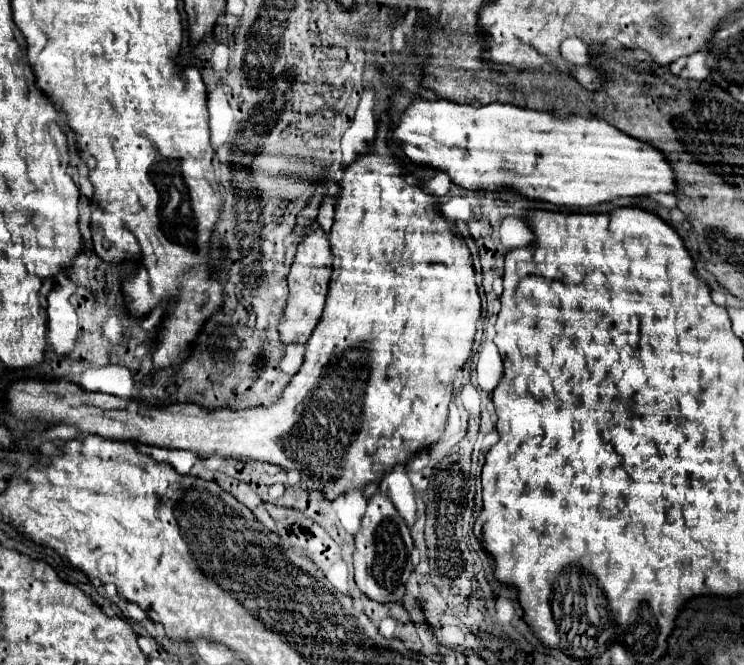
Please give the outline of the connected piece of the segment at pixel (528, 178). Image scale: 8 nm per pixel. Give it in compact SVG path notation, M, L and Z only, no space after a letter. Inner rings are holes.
M412 101L394 127L404 155L430 169L444 171L452 183L470 191L516 191L526 199L546 201L564 207L590 207L618 197L674 193L674 173L666 157L652 145L638 141L602 119L584 119L578 115L556 117L544 111L520 109L516 105L490 103L484 107L458 105L450 101Z

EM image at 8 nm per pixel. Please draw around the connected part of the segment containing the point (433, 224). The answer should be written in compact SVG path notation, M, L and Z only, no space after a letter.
M382 123L378 127L378 135L374 141L374 149L368 155L358 157L342 177L342 189L340 189L340 199L336 205L336 215L334 215L334 225L330 231L330 249L332 249L332 281L326 297L326 307L324 313L312 333L312 337L306 343L306 355L300 371L294 375L290 385L284 389L282 397L278 399L276 405L270 407L252 407L244 411L232 411L232 409L216 409L216 411L206 411L194 403L180 403L180 405L170 405L170 407L146 407L130 399L106 395L106 393L88 393L82 387L68 383L68 381L54 381L54 383L44 383L44 381L16 381L8 389L8 407L10 413L16 419L40 419L56 425L74 425L84 433L100 435L110 441L134 441L142 445L156 445L156 447L166 447L166 449L184 449L192 451L200 457L252 457L258 461L274 463L282 467L284 471L298 471L302 485L306 485L308 491L320 491L324 499L332 501L340 493L350 493L354 489L364 489L368 483L374 483L382 479L386 473L390 473L396 465L408 463L410 455L428 449L432 443L440 441L446 421L448 421L448 405L452 401L452 389L454 389L454 379L460 369L464 369L466 361L472 355L472 345L474 345L474 335L480 319L480 295L476 287L476 273L472 267L472 255L466 247L466 241L456 235L452 229L452 223L448 223L436 207L436 195L424 193L416 183L408 183L402 177L402 163L396 161L390 155L390 149L386 147L386 133L388 125Z

